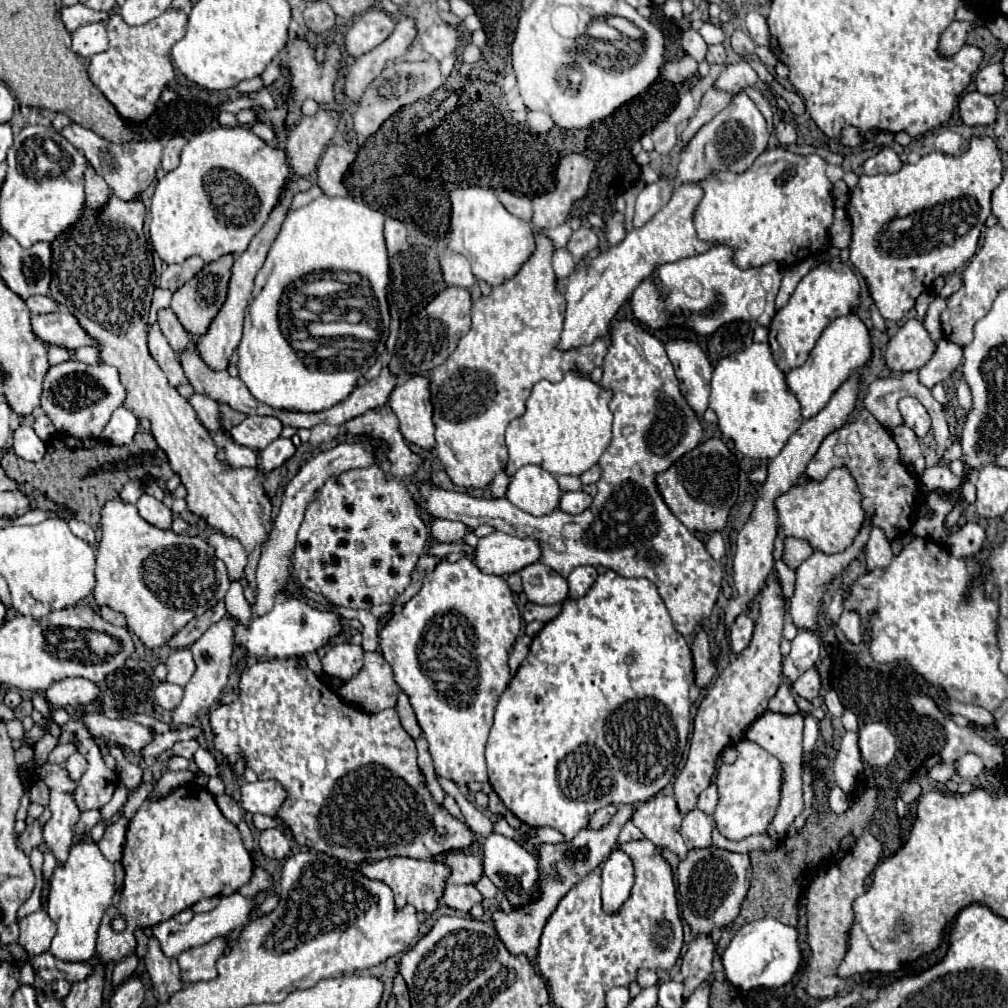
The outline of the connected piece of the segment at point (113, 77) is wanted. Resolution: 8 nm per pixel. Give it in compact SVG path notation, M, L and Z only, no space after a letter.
M168 9L160 17L140 27L130 27L118 13L112 13L106 21L110 49L90 59L90 81L104 93L104 97L116 107L116 111L128 121L148 119L160 99L162 89L174 79L174 67L170 61L172 45L184 37L188 17L178 9Z

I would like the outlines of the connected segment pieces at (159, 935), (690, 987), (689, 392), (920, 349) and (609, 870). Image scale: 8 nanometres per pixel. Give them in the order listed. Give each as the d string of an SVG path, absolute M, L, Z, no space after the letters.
M232 893L228 897L222 897L220 899L220 905L208 913L196 913L194 919L186 925L178 923L176 919L166 919L158 925L152 927L152 933L154 937L160 941L162 945L162 951L168 955L168 957L178 957L184 949L190 949L190 947L196 947L196 945L204 945L204 943L210 943L212 939L222 939L222 937L228 937L236 927L242 927L246 921L248 921L248 915L250 911L254 909L254 897L242 897L240 893Z
M700 935L690 943L686 955L682 957L682 975L684 975L684 999L688 999L698 985L712 977L712 957L714 943L710 937Z
M668 339L666 353L680 379L680 389L690 407L702 415L708 409L712 365L696 339Z
M908 319L890 339L886 349L886 363L892 371L918 371L934 355L936 343L930 339L926 327L918 319Z
M614 849L602 867L602 907L614 915L630 897L634 883L634 867L626 853Z

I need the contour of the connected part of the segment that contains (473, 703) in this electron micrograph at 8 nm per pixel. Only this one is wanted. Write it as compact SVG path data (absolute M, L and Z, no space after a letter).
M462 557L456 563L442 559L434 573L424 579L420 593L414 595L402 607L402 611L394 613L390 621L386 621L386 625L380 629L380 651L384 659L390 661L398 687L410 697L422 727L422 735L430 743L430 755L438 777L450 779L456 785L488 781L484 743L494 719L494 705L512 679L508 667L508 651L520 633L520 625L522 619L506 579L484 575L470 559Z

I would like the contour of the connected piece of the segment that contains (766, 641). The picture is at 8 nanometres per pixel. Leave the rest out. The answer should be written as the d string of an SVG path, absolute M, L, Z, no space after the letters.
M780 579L768 581L768 585L762 589L760 611L754 623L754 635L750 645L732 659L732 663L722 671L722 675L714 681L714 685L706 691L704 699L698 705L688 761L674 781L676 801L682 815L686 815L696 807L698 793L712 783L722 749L726 745L740 743L744 731L752 725L752 721L756 721L766 711L768 701L778 691L782 683L782 661L784 661L780 653L784 617L786 617L786 599L782 597L782 583Z

